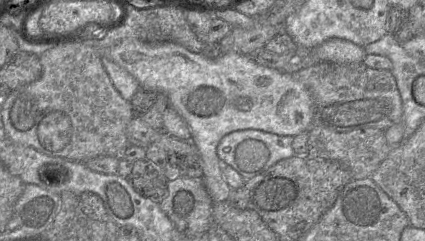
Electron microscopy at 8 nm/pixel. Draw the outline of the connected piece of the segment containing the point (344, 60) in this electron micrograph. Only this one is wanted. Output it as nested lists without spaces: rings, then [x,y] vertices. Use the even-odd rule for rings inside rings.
[[[338,38],[330,39],[311,50],[315,51],[318,62],[337,64],[360,64],[367,55],[364,47]]]

